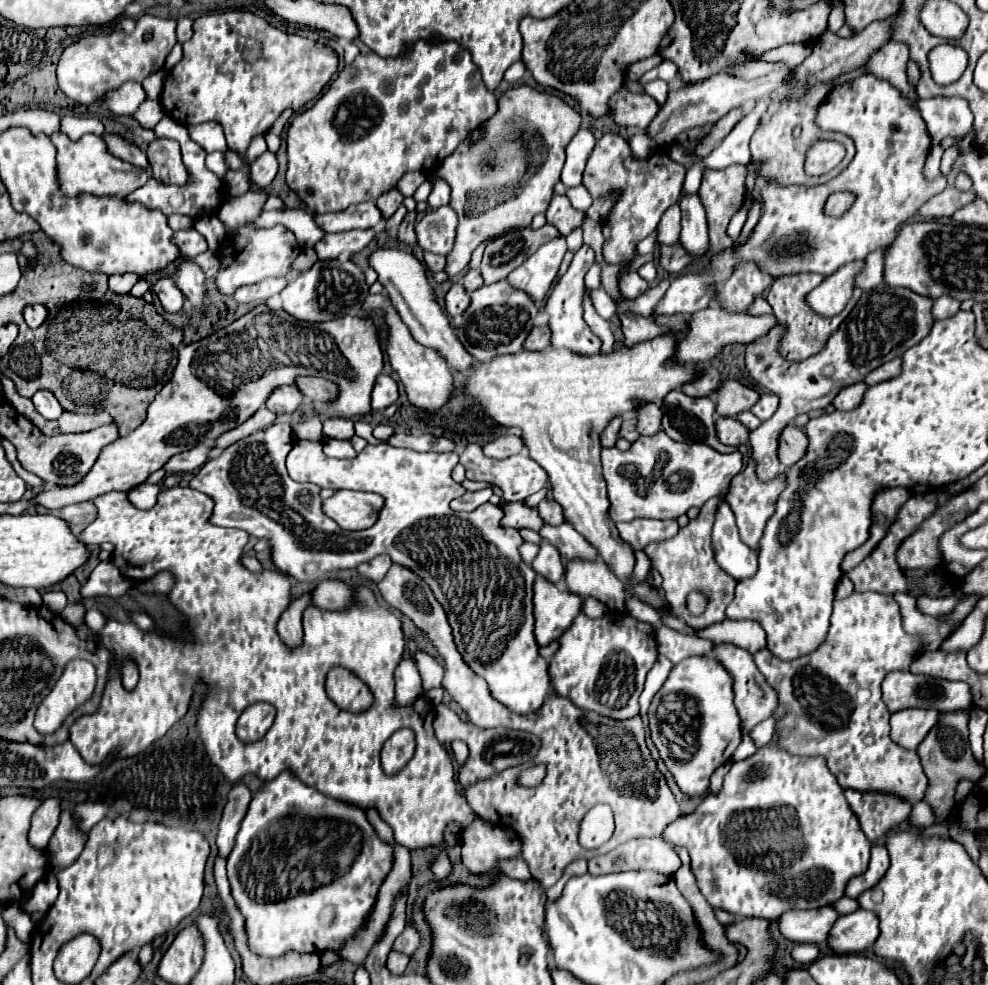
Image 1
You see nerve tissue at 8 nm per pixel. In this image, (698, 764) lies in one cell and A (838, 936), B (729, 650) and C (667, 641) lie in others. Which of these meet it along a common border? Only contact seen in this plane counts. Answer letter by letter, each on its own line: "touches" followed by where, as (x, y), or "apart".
A: apart
B: touches (732, 689)
C: touches (691, 656)

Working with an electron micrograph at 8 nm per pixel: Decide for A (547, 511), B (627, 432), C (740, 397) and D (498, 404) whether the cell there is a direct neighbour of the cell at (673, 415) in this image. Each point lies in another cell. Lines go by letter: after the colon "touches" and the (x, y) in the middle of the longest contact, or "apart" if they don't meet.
A: apart
B: apart
C: touches (715, 407)
D: touches (669, 393)

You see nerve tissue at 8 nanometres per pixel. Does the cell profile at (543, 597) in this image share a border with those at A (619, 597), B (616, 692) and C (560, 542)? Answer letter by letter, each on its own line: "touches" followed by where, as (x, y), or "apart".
A: touches (573, 592)
B: touches (570, 624)
C: apart

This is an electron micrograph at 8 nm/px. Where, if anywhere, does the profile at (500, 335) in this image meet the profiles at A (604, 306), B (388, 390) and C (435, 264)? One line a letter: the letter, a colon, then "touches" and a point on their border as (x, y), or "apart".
A: apart
B: apart
C: apart

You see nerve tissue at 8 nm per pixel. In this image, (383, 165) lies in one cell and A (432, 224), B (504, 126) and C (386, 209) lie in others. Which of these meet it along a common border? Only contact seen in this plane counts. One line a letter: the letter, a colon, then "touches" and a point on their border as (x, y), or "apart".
A: apart
B: touches (450, 154)
C: touches (385, 192)

